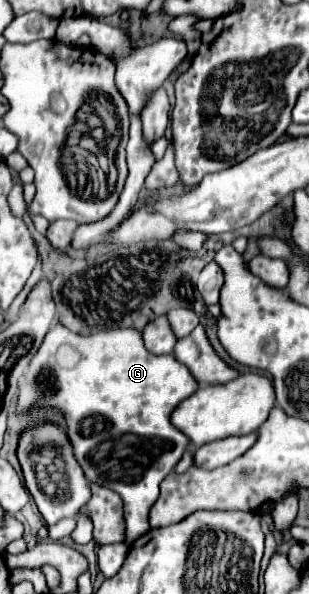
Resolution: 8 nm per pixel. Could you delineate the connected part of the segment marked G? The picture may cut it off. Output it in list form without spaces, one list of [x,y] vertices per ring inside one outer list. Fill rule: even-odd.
[[[55,324],[47,332],[19,384],[21,416],[41,408],[59,408],[67,414],[67,434],[87,480],[119,492],[125,502],[125,544],[131,546],[139,536],[151,530],[147,514],[151,504],[159,498],[159,484],[169,472],[173,472],[189,446],[189,438],[171,424],[171,414],[181,400],[197,392],[199,384],[189,368],[173,354],[151,354],[143,344],[141,330],[123,328],[115,330],[115,336],[93,336],[93,340],[85,340],[88,337],[73,334],[63,324]]]

